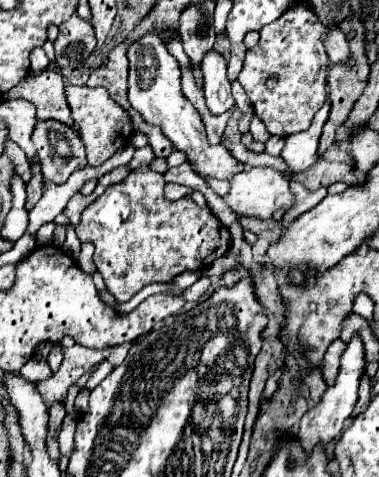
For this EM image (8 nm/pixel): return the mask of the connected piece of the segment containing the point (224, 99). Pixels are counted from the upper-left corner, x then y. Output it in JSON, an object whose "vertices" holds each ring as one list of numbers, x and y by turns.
{"vertices":[[208,52,202,62,204,74,204,94,206,106,212,116,220,116,234,108,234,98,230,94,230,80,226,78,226,62,218,52]]}

